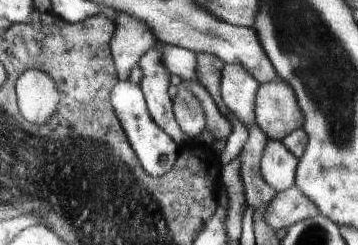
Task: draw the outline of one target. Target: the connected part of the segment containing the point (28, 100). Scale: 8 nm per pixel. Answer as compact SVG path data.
M34 71L18 83L18 99L23 115L31 123L47 125L61 105L61 91L49 73Z

